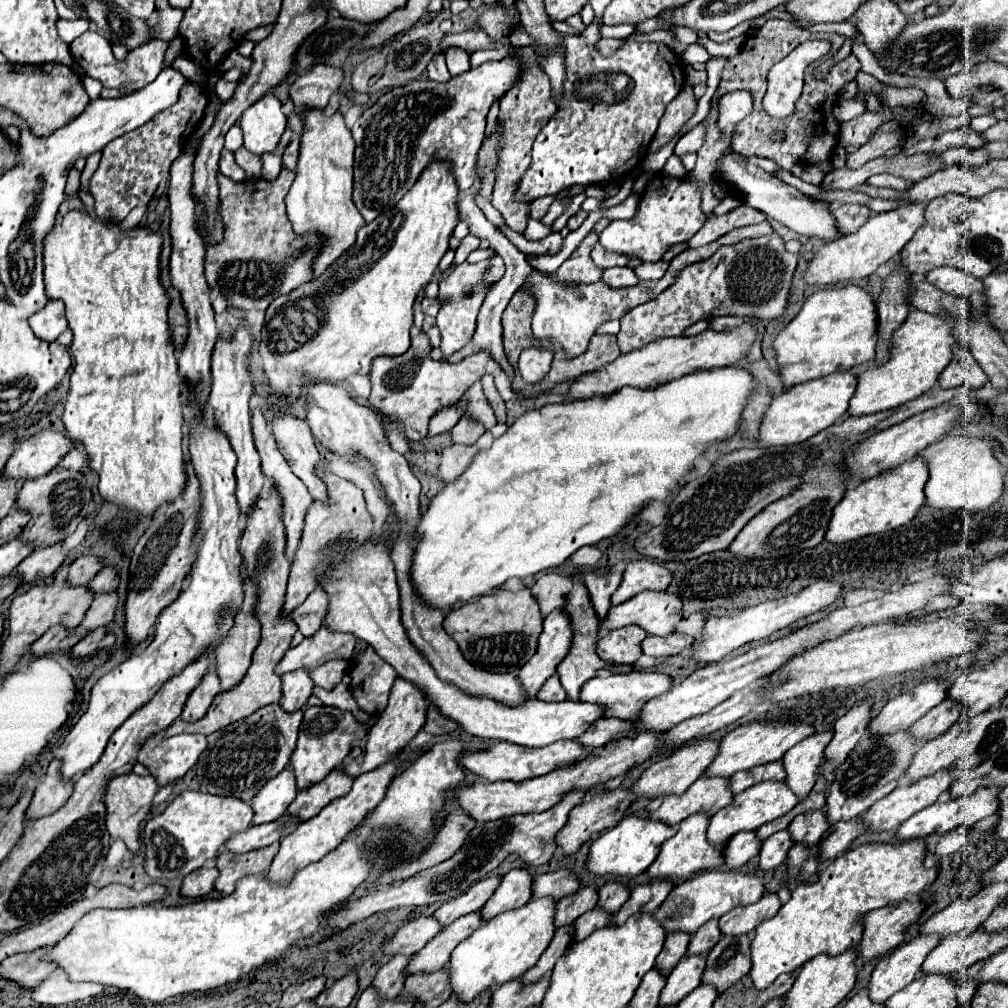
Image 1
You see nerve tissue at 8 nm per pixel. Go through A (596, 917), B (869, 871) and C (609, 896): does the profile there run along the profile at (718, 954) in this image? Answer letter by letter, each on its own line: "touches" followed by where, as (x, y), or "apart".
A: apart
B: touches (750, 955)
C: apart

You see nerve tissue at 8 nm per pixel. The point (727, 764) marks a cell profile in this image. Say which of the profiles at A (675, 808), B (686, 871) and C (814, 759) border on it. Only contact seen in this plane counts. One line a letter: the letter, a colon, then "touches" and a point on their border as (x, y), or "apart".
A: touches (715, 776)
B: apart
C: touches (795, 744)

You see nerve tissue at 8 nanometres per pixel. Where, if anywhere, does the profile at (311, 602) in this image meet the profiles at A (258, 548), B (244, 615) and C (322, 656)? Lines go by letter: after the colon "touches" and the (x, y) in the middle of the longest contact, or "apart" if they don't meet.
A: touches (293, 621)
B: apart
C: touches (315, 632)

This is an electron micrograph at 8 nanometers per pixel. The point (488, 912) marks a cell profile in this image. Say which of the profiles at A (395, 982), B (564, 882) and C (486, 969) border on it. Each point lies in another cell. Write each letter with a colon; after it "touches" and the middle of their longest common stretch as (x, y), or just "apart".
A: apart
B: touches (531, 886)
C: touches (506, 911)

